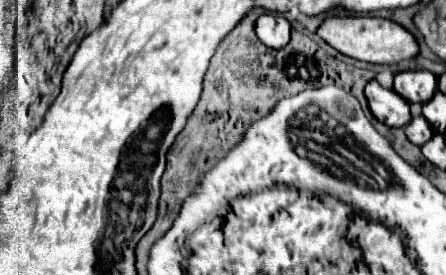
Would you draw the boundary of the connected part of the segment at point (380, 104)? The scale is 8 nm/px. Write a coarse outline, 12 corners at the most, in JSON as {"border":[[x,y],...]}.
{"border":[[378,81],[366,85],[372,115],[388,127],[410,123],[410,105]]}

